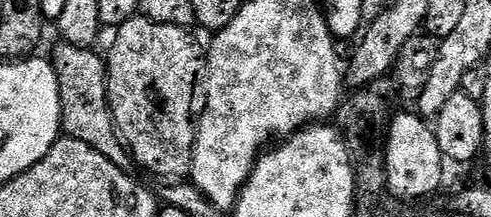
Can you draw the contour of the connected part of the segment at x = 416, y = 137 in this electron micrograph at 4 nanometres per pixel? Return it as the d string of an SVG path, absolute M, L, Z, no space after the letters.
M395 112L390 119L390 130L386 136L386 188L389 196L399 197L402 201L418 201L421 197L430 197L442 185L442 165L444 158L440 151L440 143L436 143L436 135L431 122L417 112Z

